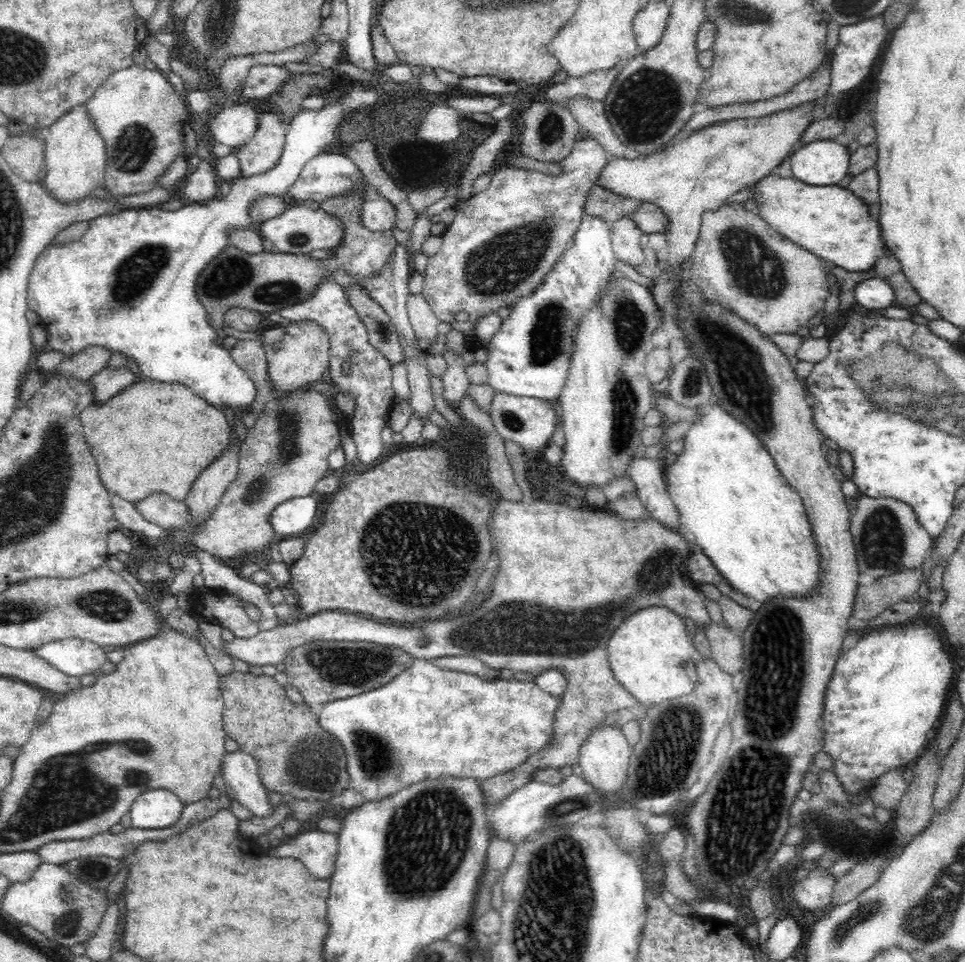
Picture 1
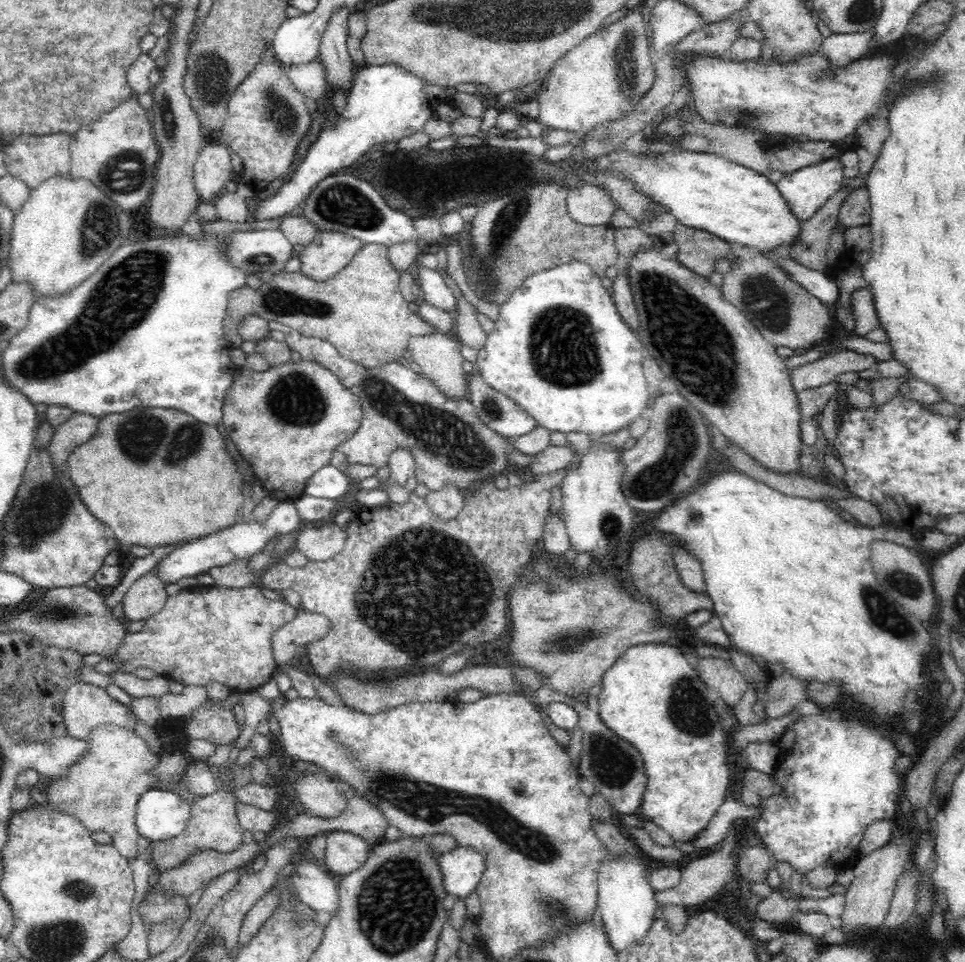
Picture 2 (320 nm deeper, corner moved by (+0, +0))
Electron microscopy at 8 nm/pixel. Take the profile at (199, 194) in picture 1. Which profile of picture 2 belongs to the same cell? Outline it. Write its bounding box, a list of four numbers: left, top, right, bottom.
[213,182,256,222]

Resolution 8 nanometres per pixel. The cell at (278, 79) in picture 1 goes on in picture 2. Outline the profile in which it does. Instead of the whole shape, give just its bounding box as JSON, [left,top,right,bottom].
[288,54,328,101]

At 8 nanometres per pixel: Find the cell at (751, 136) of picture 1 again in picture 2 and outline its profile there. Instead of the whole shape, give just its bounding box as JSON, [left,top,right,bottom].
[566,184,614,225]

